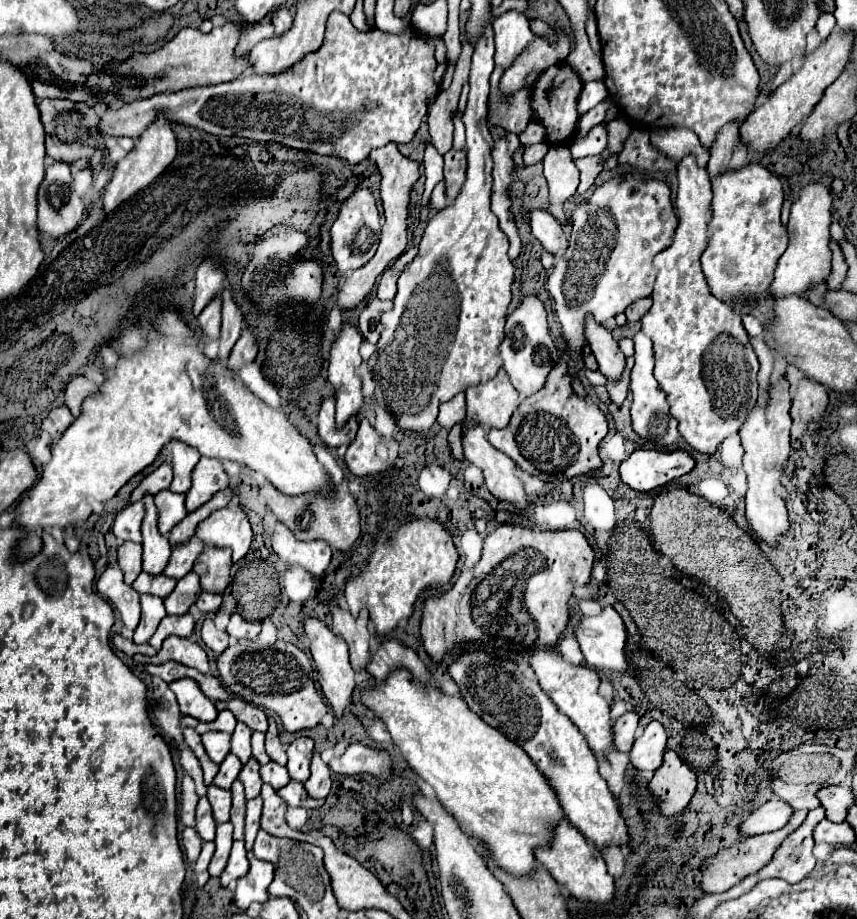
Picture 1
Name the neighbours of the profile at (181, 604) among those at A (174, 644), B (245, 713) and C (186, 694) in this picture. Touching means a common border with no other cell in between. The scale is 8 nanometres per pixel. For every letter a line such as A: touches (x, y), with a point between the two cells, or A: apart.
A: apart
B: apart
C: apart

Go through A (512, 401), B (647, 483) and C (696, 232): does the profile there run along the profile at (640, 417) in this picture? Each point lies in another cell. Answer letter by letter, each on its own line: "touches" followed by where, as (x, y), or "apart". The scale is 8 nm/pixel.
A: apart
B: touches (665, 448)
C: touches (658, 382)

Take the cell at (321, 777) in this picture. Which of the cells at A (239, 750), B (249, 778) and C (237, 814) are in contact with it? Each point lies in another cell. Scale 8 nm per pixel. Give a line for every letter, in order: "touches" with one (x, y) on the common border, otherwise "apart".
A: apart
B: apart
C: apart

